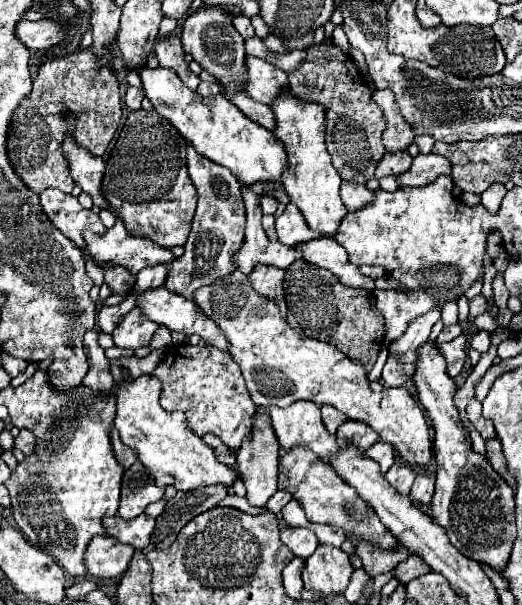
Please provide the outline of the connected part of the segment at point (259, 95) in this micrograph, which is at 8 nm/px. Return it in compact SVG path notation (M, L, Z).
M247 56L247 80L243 82L243 90L247 90L247 94L263 104L271 104L279 92L285 90L285 80L287 74L283 70L279 70L277 66L255 58L255 56Z

